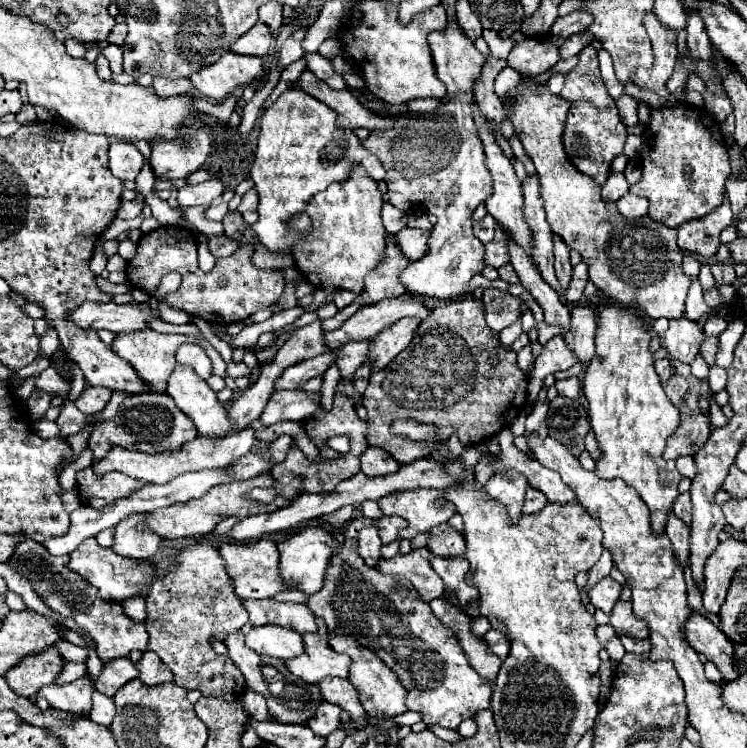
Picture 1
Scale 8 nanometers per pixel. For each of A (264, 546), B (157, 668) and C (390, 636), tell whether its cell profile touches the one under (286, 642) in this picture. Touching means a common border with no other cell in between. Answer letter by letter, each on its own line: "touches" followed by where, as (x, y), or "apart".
A: apart
B: apart
C: apart

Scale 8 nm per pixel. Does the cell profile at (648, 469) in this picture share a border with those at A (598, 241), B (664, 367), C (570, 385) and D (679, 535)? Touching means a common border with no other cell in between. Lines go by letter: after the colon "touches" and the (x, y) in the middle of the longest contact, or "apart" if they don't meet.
A: touches (627, 305)
B: touches (657, 373)
C: touches (581, 385)
D: touches (666, 518)

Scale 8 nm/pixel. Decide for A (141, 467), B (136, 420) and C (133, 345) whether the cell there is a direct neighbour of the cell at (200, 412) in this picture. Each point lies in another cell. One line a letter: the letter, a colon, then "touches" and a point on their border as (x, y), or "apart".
A: touches (222, 436)
B: touches (183, 412)
C: touches (168, 377)

